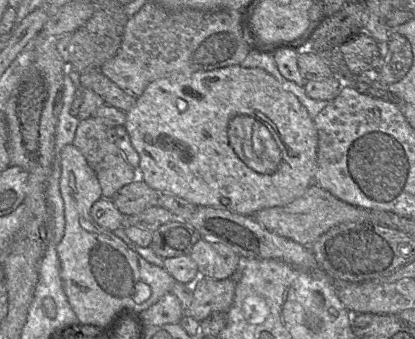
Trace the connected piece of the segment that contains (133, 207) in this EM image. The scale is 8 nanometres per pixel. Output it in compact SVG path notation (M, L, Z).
M136 179L119 189L112 201L124 216L130 216L157 205L158 194L142 179Z

